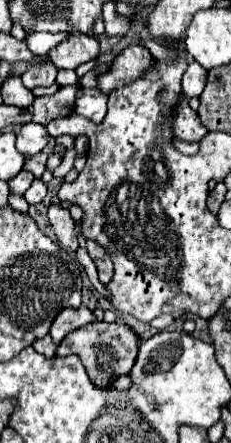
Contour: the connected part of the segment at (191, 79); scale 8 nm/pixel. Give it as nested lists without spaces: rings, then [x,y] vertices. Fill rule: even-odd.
[[[191,61],[185,75],[183,75],[183,93],[187,99],[191,97],[199,97],[203,93],[203,87],[205,87],[205,81],[207,81],[207,69],[201,67],[197,61]]]

